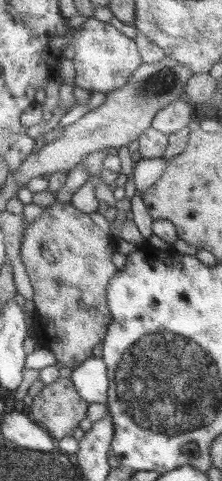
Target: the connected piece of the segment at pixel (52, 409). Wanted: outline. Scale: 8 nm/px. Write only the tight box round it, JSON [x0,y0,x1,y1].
[29,377,89,441]

